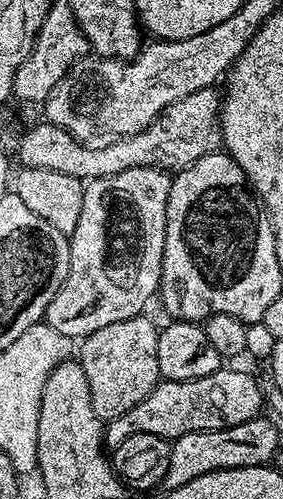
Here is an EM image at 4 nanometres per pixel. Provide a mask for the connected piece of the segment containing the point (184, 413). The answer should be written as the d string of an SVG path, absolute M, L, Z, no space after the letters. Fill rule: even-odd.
M221 366L213 374L196 380L164 380L133 410L121 414L121 418L106 421L105 440L116 446L135 434L153 434L170 442L185 434L221 430L249 422L260 415L263 409L263 392L259 384L247 372Z

